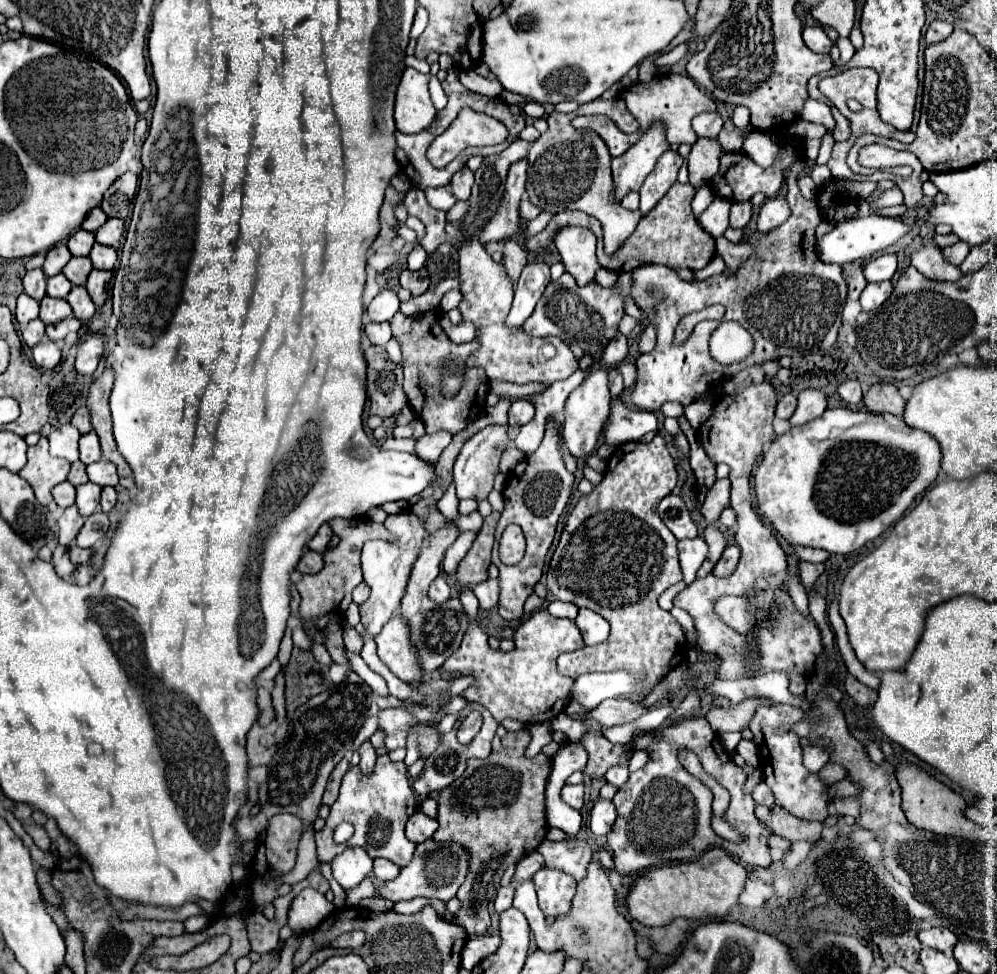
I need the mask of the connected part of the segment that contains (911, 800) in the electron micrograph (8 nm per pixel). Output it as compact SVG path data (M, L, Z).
M908 762L898 764L896 778L898 778L898 784L902 786L902 810L904 810L910 824L914 824L916 828L922 828L922 830L930 830L934 834L962 836L962 838L978 840L978 824L972 824L962 814L962 810L966 808L966 802L960 794L956 794L946 784L932 778L922 768L908 764Z

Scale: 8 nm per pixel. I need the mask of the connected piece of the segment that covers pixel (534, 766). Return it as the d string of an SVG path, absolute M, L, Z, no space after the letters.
M528 730L520 732L508 732L502 738L502 750L492 752L488 758L472 758L468 762L466 772L454 780L450 786L440 790L438 794L438 832L434 832L436 842L458 842L464 846L466 852L470 852L468 864L470 872L464 880L464 884L458 890L458 898L462 900L462 912L456 914L456 922L466 928L470 936L484 934L490 928L490 914L488 914L488 902L494 900L496 890L500 888L500 878L506 872L510 864L516 864L520 858L534 852L542 840L546 838L548 826L546 826L546 814L544 814L544 788L550 774L552 760L544 754L538 754L534 758L526 758L526 746L532 740Z

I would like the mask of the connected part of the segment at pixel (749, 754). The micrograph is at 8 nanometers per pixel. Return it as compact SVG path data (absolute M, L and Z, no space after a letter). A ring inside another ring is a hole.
M741 739L736 746L735 752L739 754L748 764L759 767L760 757L757 746L750 740Z

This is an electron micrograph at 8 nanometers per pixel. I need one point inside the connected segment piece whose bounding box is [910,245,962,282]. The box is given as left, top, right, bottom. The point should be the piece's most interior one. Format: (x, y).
(929, 260)

